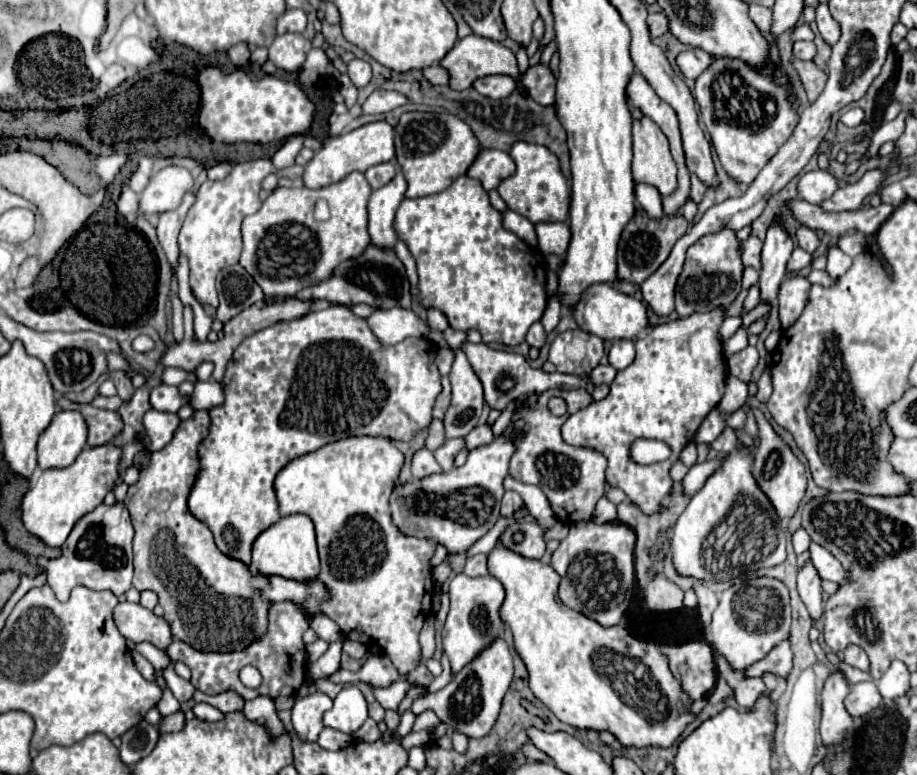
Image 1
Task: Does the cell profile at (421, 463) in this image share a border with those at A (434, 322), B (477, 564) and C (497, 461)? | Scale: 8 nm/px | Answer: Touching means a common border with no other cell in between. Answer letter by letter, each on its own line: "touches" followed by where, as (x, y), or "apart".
A: apart
B: apart
C: touches (427, 476)

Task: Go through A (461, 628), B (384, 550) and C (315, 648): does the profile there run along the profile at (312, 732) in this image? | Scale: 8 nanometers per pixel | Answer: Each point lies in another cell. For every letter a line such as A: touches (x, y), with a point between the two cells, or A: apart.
A: apart
B: apart
C: apart

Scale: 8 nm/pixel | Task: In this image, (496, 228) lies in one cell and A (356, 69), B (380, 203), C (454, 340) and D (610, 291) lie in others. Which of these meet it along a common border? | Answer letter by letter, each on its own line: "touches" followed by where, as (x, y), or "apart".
A: apart
B: touches (395, 218)
C: touches (457, 329)
D: apart

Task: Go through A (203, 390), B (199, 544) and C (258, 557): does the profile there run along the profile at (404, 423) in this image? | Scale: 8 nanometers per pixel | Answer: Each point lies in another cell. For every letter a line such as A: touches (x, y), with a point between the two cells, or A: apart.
A: touches (223, 395)
B: touches (197, 517)
C: touches (258, 535)

